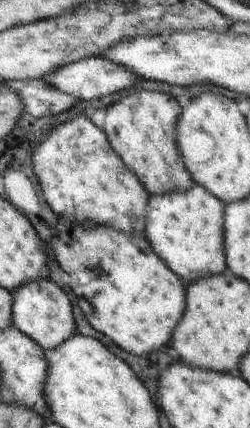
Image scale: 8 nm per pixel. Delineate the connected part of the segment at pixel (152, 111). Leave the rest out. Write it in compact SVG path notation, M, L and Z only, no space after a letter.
M140 90L109 104L105 109L102 130L109 145L151 196L184 193L193 188L195 182L185 170L184 160L175 142L175 126L181 114L181 106L175 98L163 92Z

